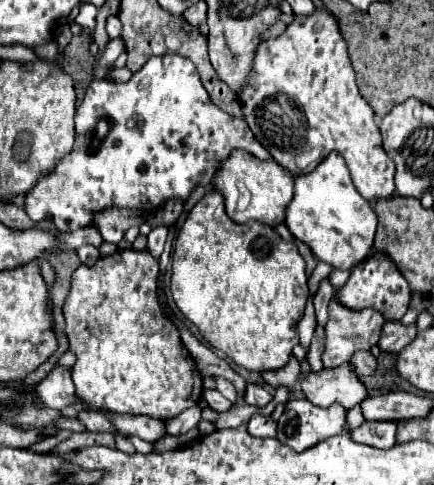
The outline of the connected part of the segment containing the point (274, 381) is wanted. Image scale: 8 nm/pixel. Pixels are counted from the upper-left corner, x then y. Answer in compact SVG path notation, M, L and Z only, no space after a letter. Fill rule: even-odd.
M295 356L289 358L289 364L283 366L283 370L263 372L263 378L265 378L267 384L271 384L275 390L277 390L279 386L287 386L289 394L293 392L293 386L297 384L299 376L301 376L301 362L299 362Z

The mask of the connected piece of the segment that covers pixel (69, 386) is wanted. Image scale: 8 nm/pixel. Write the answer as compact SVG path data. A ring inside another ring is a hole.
M67 350L59 358L57 368L53 368L39 386L31 388L31 392L37 392L41 402L55 410L63 410L63 408L79 402L73 380L71 380L71 372L69 372L69 368L73 364L75 364L75 354L71 350Z

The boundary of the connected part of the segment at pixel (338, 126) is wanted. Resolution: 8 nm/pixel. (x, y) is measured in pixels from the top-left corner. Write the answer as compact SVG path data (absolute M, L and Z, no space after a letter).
M317 10L311 16L297 16L287 26L285 34L281 34L275 40L265 40L259 46L253 74L249 78L249 84L243 88L243 94L239 94L239 102L241 102L243 116L251 126L255 138L259 138L259 142L271 152L271 156L281 166L289 168L293 174L299 174L299 166L297 166L299 154L315 150L317 154L315 160L309 166L301 168L301 172L309 172L331 150L337 150L345 158L347 168L351 168L353 184L363 198L377 200L377 198L389 198L395 194L395 186L393 186L395 164L391 162L391 158L385 154L381 146L381 134L373 120L373 110L369 102L359 94L355 72L351 68L351 60L347 54L347 44L343 36L339 36L337 22L325 10Z

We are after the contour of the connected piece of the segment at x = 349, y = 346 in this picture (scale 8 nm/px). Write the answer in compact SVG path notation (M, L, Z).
M333 298L329 302L329 322L325 326L327 346L325 346L325 354L323 354L323 364L325 366L341 366L341 364L349 362L355 352L359 352L359 350L369 352L373 346L377 346L383 324L385 324L385 316L381 312L371 310L371 308L351 310L351 308L343 306L337 298Z

